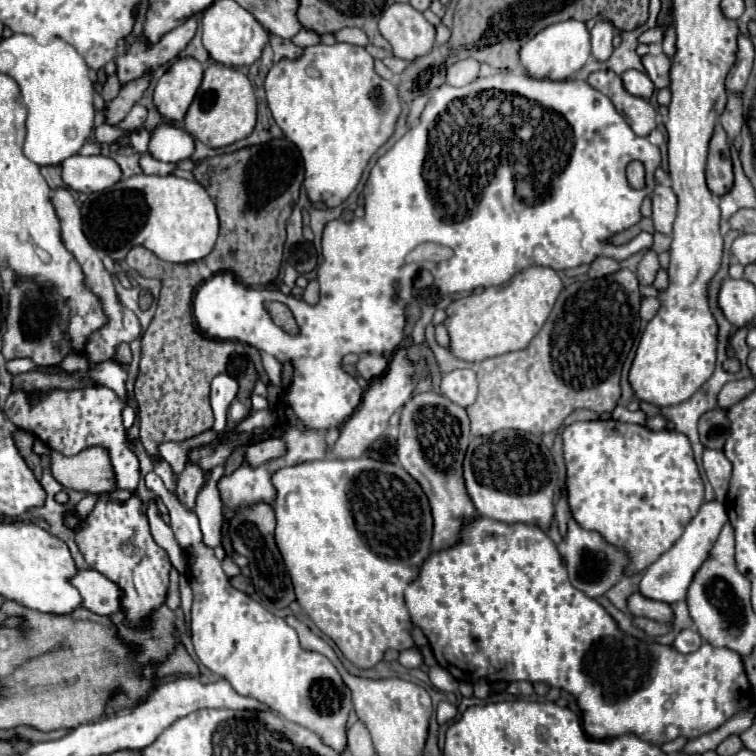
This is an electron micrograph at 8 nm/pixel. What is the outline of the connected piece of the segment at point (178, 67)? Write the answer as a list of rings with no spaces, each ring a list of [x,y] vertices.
[[[186,56],[178,58],[158,80],[154,90],[154,104],[158,112],[172,122],[180,122],[186,116],[186,108],[192,104],[194,94],[200,88],[204,66]]]

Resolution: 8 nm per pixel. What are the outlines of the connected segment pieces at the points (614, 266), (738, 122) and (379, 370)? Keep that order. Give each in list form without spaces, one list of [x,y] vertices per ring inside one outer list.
[[[598,258],[598,260],[594,260],[594,262],[590,264],[588,276],[590,276],[590,278],[602,278],[602,276],[614,274],[616,270],[620,270],[618,260],[614,260],[614,258]]]
[[[728,94],[728,104],[720,116],[720,124],[726,130],[730,140],[734,140],[740,134],[742,122],[744,122],[744,118],[742,118],[742,96],[740,94]]]
[[[364,354],[360,356],[358,364],[356,364],[356,370],[360,372],[362,378],[366,380],[374,380],[374,378],[380,378],[388,368],[388,360],[384,356],[372,356],[372,354]]]

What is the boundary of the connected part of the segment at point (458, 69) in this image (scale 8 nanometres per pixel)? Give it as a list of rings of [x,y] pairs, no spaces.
[[[472,58],[460,60],[446,74],[446,82],[450,86],[466,86],[466,84],[470,84],[470,82],[474,82],[478,78],[478,72],[480,72],[480,62],[472,60]]]

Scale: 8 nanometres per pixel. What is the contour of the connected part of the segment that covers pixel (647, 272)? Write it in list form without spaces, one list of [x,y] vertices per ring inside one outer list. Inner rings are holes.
[[[648,250],[648,252],[644,254],[644,258],[640,260],[638,272],[636,272],[640,284],[652,284],[654,278],[656,278],[658,268],[660,268],[660,266],[658,266],[658,254],[656,254],[654,250]]]

